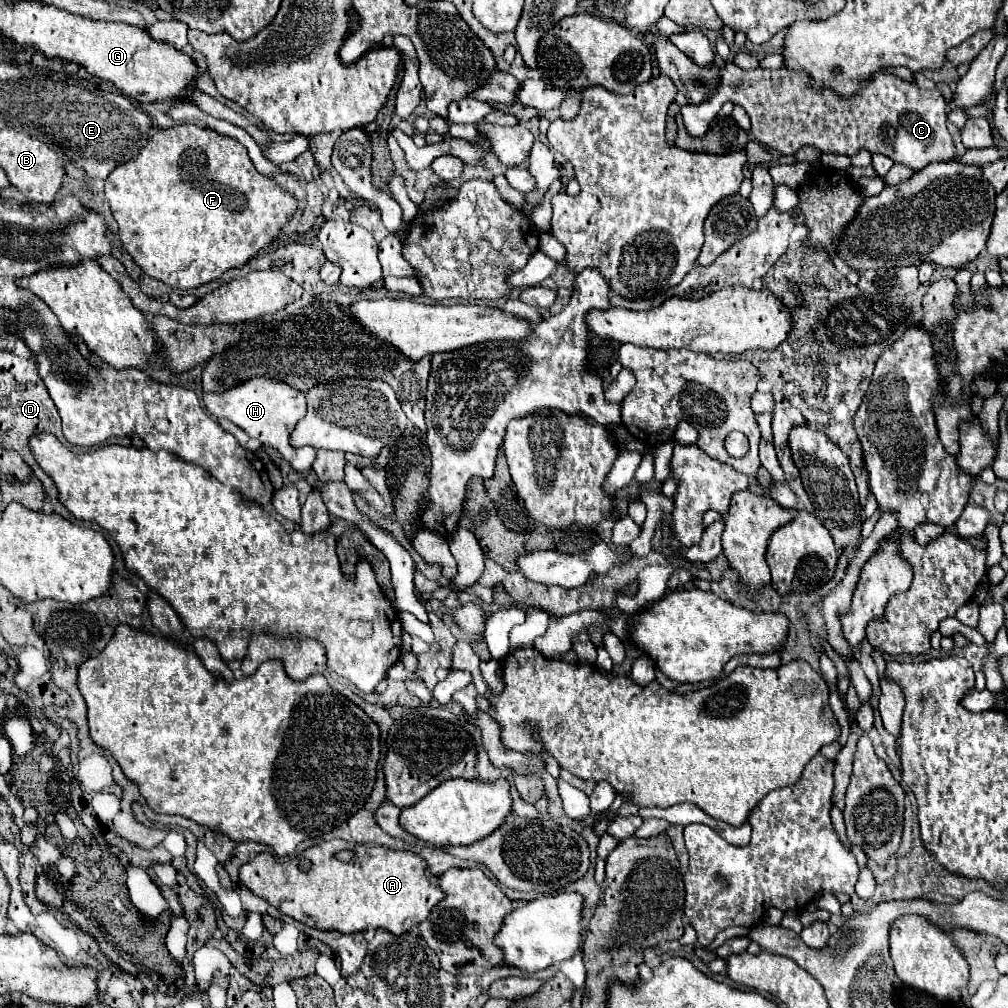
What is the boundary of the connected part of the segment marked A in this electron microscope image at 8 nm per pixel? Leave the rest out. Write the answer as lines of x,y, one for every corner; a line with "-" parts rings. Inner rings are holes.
333,839
323,845
313,845
289,861
275,859
269,851
259,853
239,869
239,879
255,895
261,895
281,913
303,925
337,929
341,933
381,927
393,935
405,935
411,927
421,925
429,911
445,899
441,887
429,883
425,865
425,859
411,851
393,851
381,845
365,847
-
347,847
357,853
357,859
351,863
335,857
337,851

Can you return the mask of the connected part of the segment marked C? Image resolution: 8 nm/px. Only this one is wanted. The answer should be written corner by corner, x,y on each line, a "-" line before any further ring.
727,63
727,67
721,71
721,83
717,87
717,93
701,103
701,105
685,105
681,107
683,123
689,135
701,137
709,129
713,117
719,113
723,101
733,101
735,105
741,105
749,117
751,117
751,133
753,137
769,147
779,151
781,155
793,155
803,145
813,145
821,149
823,153
835,153
835,155
855,155
859,149
869,149
871,153
881,153
893,159
895,163
901,163
913,171
921,171
929,163
937,161
953,161
957,157
955,143
951,133
947,131
947,103
943,95
937,89
919,89
913,83
907,83
895,75
877,73
873,79
865,79
861,83
861,89
849,97
839,95
837,91
831,91
829,85
823,85
821,89
813,87
813,77
807,71
793,71
793,69
741,69
735,63

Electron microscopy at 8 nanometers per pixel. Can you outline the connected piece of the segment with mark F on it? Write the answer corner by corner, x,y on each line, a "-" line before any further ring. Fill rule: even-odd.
193,123
161,129
135,159
115,167
105,181
105,197
115,221
119,223
123,247
133,261
149,277
181,291
205,285
221,277
227,269
245,265
267,247
299,211
293,193
261,175
253,167
247,149
237,139

